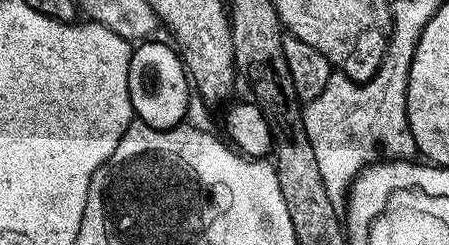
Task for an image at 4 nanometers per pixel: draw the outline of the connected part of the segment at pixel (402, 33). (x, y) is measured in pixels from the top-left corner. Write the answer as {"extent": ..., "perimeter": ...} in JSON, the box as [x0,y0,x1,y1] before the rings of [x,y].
{"extent":[303,19,425,174],"perimeter":[[[394,19],[385,72],[366,85],[356,85],[334,75],[331,82],[327,82],[327,90],[323,90],[319,98],[308,101],[306,108],[309,109],[303,118],[304,130],[314,147],[319,170],[324,174],[359,174],[374,167],[382,158],[409,162],[418,155],[409,125],[407,94],[411,66],[425,26],[424,19]]]}

